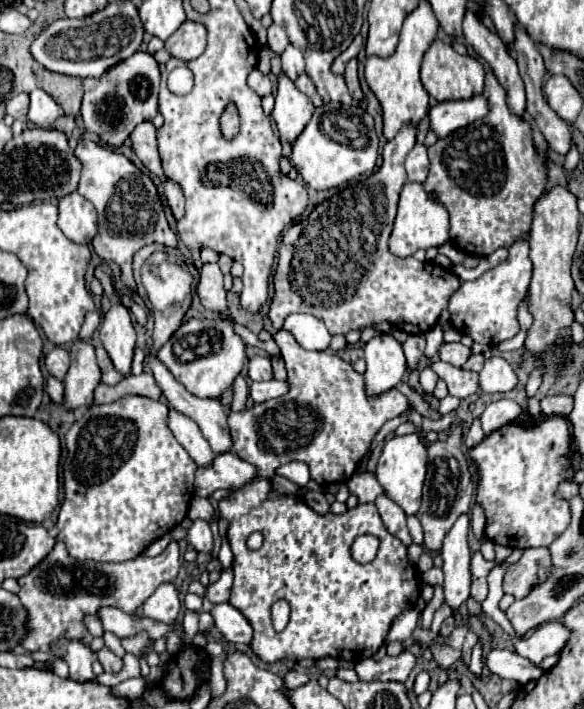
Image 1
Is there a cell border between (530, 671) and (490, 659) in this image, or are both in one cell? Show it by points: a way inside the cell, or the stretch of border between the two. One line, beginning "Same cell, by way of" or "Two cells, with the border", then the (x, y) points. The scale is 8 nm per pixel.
Same cell, by way of (499, 662)

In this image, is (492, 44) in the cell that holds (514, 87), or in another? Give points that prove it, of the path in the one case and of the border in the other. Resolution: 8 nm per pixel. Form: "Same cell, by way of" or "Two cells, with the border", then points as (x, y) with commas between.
Same cell, by way of (511, 80), (501, 53)

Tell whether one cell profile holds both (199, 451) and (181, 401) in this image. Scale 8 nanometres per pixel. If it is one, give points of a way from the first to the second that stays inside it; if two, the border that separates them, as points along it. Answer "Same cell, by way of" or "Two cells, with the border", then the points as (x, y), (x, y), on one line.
Two cells, with the border (170, 407), (186, 415), (194, 423), (197, 423), (201, 434), (204, 435), (212, 451), (217, 455)

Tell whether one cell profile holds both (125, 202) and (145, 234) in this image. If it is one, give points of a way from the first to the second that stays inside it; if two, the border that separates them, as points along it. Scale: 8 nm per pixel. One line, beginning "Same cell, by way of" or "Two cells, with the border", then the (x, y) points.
Same cell, by way of (128, 222)

